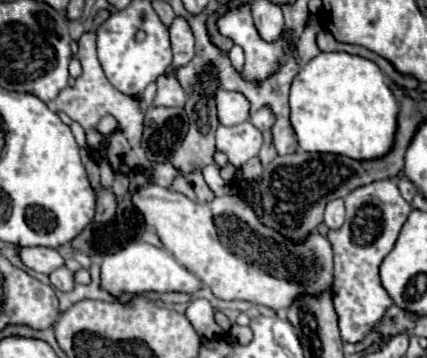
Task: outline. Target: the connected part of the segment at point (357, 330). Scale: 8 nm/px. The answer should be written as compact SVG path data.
M377 180L369 186L359 186L345 198L347 218L341 230L329 230L327 238L335 254L335 282L333 282L333 304L339 316L339 332L343 342L363 342L367 334L385 316L393 304L385 288L381 286L379 266L383 258L393 250L399 230L405 224L411 204L403 200L397 184L391 180Z

